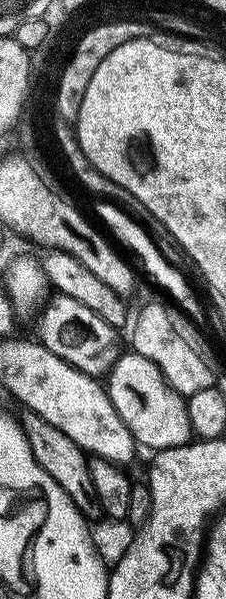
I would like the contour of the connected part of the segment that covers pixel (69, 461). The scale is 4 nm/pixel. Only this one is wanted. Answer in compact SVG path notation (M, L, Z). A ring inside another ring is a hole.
M25 410L23 414L24 417L21 417L20 424L25 431L29 446L32 447L33 457L52 475L53 481L72 499L74 505L81 511L87 522L94 523L91 528L91 537L94 549L97 550L102 561L107 565L118 562L128 547L131 546L135 534L133 526L123 518L102 519L104 514L96 504L97 497L95 488L92 486L89 460L82 449L58 428L52 427L44 418L30 410ZM99 518L102 521L96 524L94 521Z

